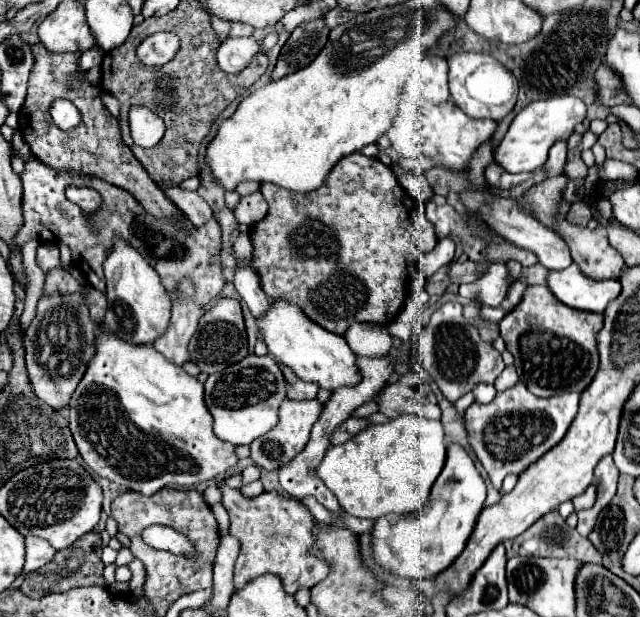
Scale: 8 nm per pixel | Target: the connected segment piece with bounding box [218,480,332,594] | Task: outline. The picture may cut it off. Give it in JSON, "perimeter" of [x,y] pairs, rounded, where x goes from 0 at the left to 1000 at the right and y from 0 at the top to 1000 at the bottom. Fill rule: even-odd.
{"perimeter":[[[344,778],[341,791],[347,797],[347,820],[353,823],[353,830],[359,836],[359,865],[375,878],[375,898],[366,914],[366,956],[378,953],[384,943],[391,943],[394,937],[400,937],[406,930],[431,930],[441,937],[447,959],[463,963],[466,953],[472,953],[472,950],[488,953],[516,930],[516,924],[519,924],[516,914],[488,898],[488,885],[494,882],[491,856],[497,856],[497,853],[494,853],[494,840],[484,833],[484,827],[469,810],[441,804],[434,797],[409,797],[406,804],[384,807],[375,794],[359,791],[353,784],[353,778]]]}

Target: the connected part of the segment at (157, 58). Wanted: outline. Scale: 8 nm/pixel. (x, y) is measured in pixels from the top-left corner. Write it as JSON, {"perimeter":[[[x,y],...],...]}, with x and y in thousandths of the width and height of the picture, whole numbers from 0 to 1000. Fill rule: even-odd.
{"perimeter":[[[247,52],[222,65],[222,71],[213,78],[216,94],[231,107],[253,107],[269,97],[269,91],[278,84],[281,65],[269,52]]]}

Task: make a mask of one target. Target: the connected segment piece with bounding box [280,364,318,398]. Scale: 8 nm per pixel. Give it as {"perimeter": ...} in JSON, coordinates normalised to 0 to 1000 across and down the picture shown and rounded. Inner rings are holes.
{"perimeter":[[[438,590],[438,600],[441,600],[444,616],[447,616],[447,642],[450,645],[491,645],[494,642],[497,622],[466,616],[466,609],[453,596],[444,596],[441,590]]]}

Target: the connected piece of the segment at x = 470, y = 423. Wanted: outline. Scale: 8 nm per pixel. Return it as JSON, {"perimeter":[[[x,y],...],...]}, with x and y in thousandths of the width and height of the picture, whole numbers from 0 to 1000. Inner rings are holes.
{"perimeter":[[[806,619],[800,629],[778,635],[766,655],[741,652],[728,665],[725,690],[731,700],[731,720],[753,749],[775,794],[781,794],[791,768],[819,765],[831,749],[838,749],[881,710],[897,671],[903,668],[903,648],[903,635],[841,645],[816,619]]]}

